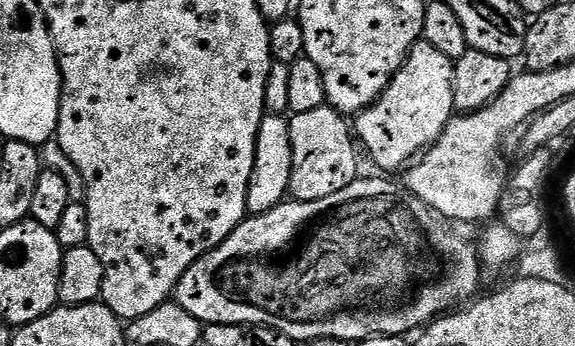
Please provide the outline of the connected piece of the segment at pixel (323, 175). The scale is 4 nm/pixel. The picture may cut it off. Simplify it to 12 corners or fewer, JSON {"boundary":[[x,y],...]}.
{"boundary":[[325,104],[291,115],[295,201],[356,181],[358,146]]}

